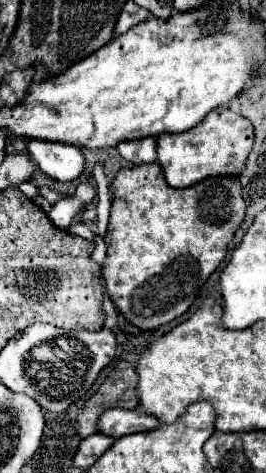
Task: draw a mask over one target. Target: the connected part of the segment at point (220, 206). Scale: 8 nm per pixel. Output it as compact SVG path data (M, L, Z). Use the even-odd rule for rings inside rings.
M157 163L121 169L113 181L113 203L109 227L105 233L107 257L103 261L105 291L117 311L137 329L153 331L189 311L209 275L227 255L233 233L243 221L245 201L239 179L211 177L187 189L173 189L165 183Z

